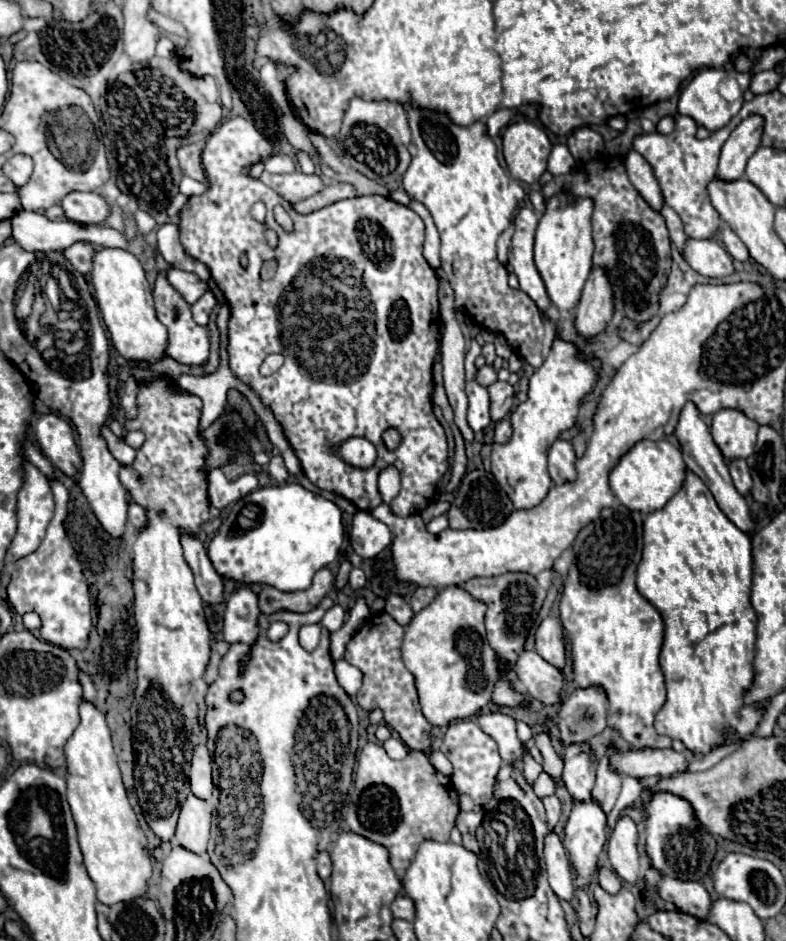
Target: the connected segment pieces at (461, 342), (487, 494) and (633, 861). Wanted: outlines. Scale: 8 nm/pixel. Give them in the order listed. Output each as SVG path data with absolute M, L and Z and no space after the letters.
M447 280L439 282L439 310L443 316L443 336L441 336L441 364L443 364L443 378L445 378L445 390L449 404L455 412L455 424L459 426L463 438L467 444L471 444L474 439L474 432L467 424L467 394L465 394L465 370L463 370L463 360L465 360L465 338L461 332L459 322L455 320L453 314L453 290Z
M473 470L467 472L461 480L459 492L449 508L449 528L473 528L473 530L485 530L485 528L495 528L507 520L507 516L513 512L513 504L509 496L503 492L503 488L495 482L493 474L487 470Z
M621 816L607 840L607 854L615 872L629 884L639 878L639 832L629 816Z

